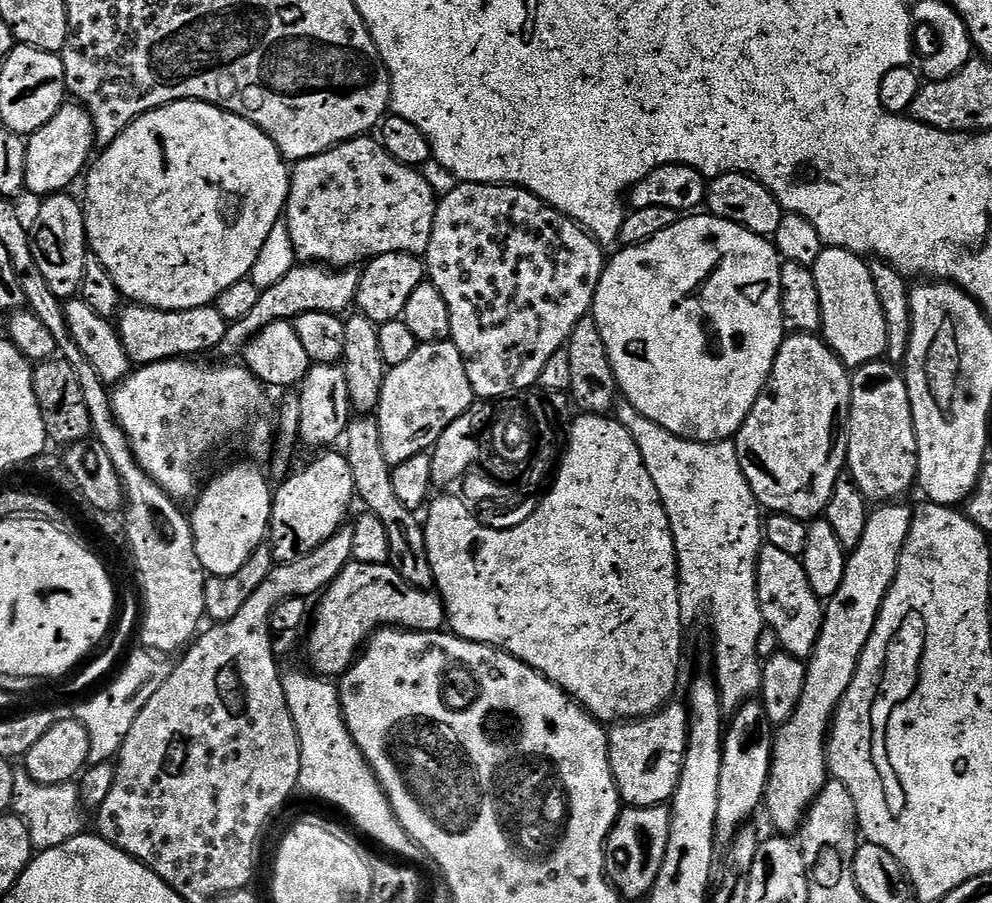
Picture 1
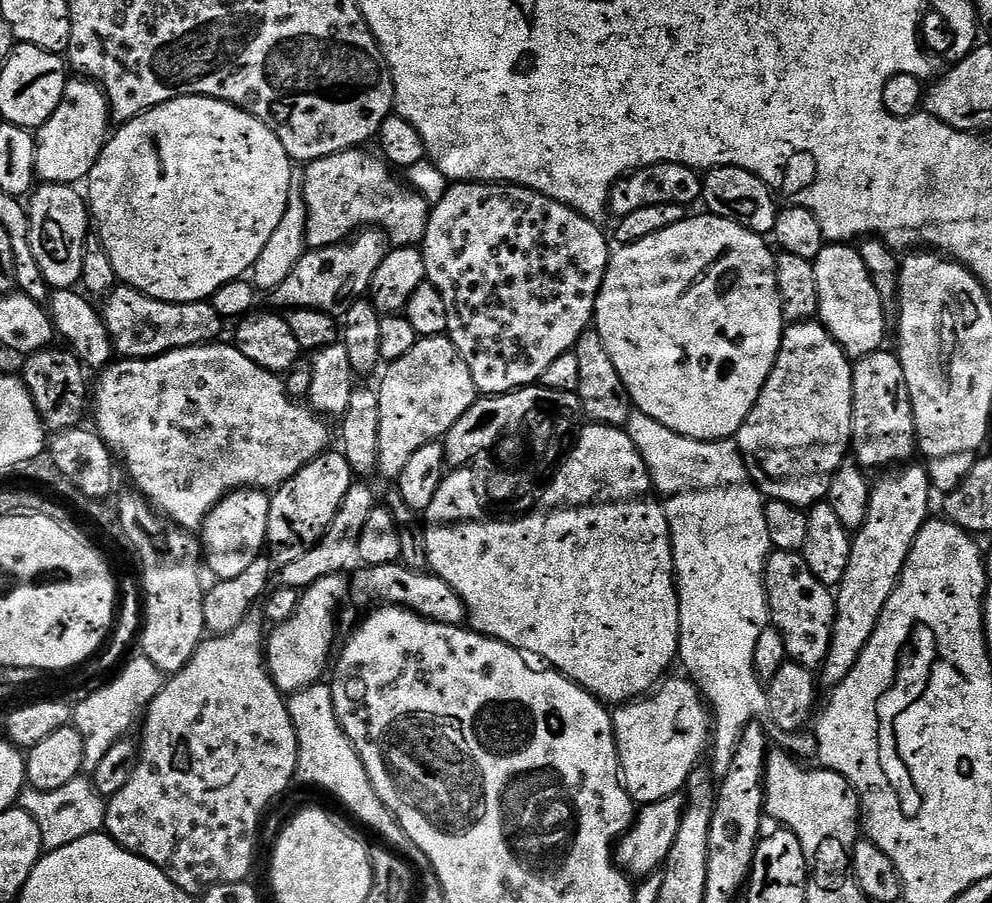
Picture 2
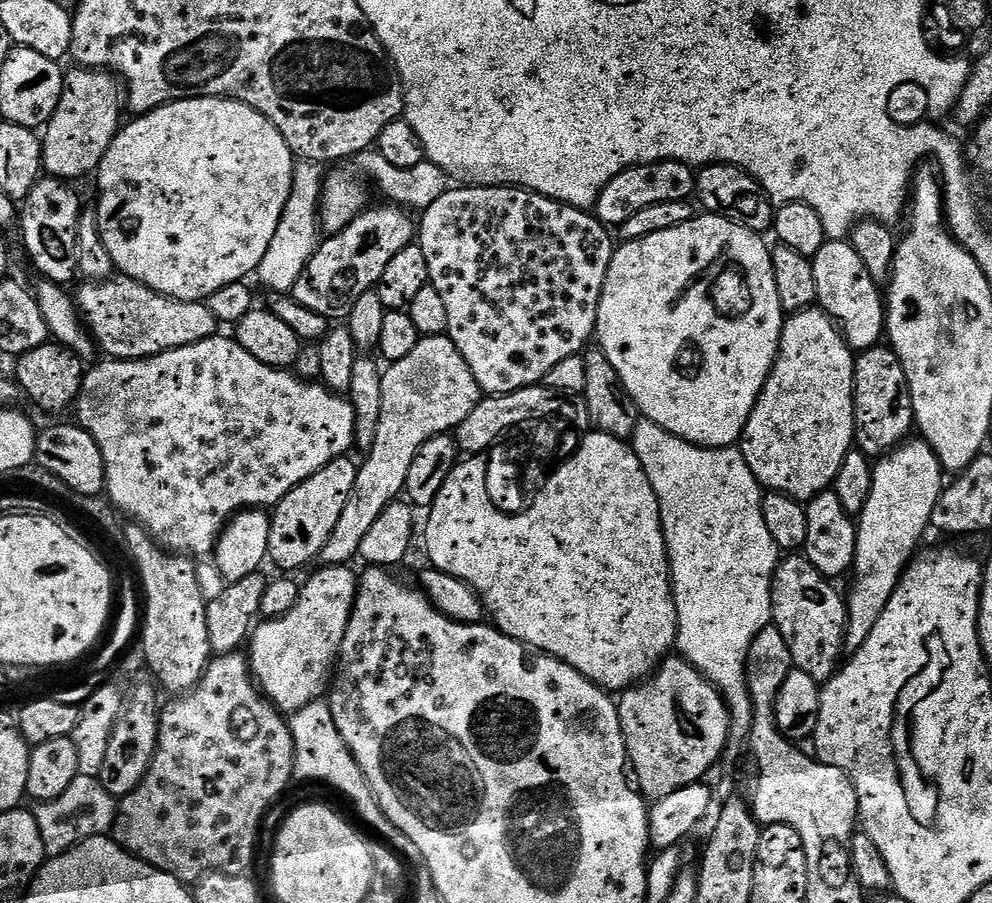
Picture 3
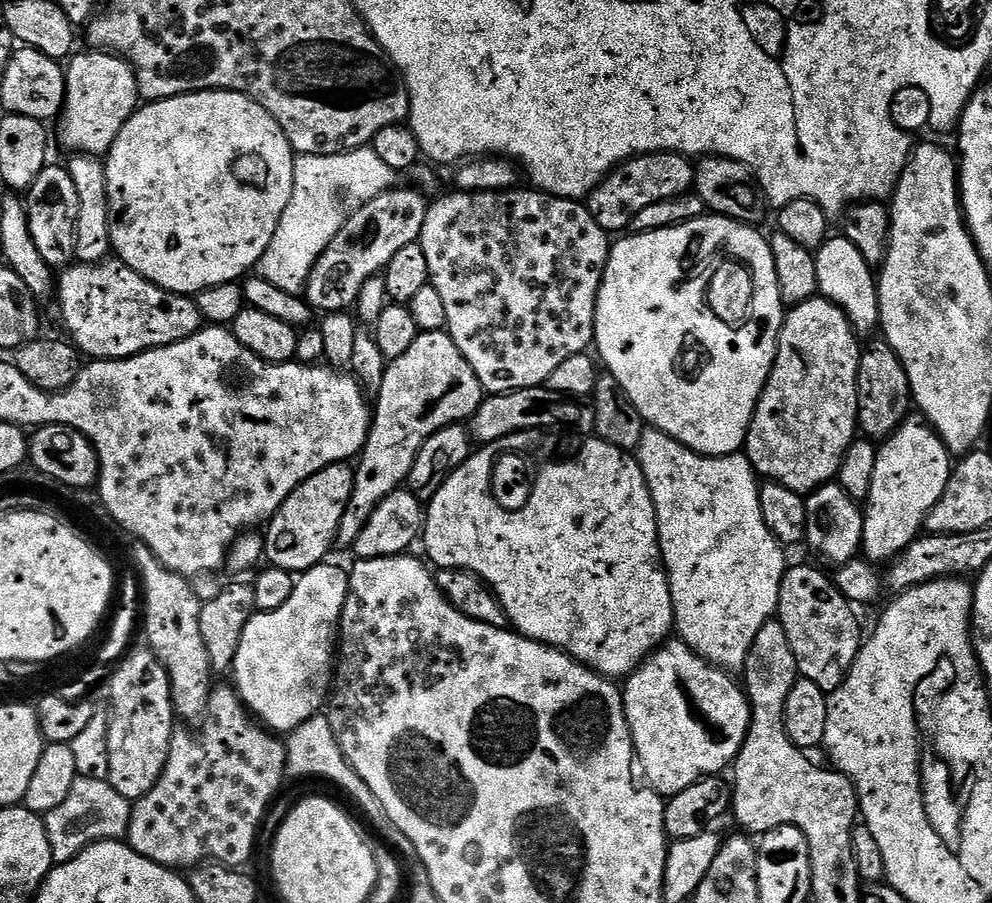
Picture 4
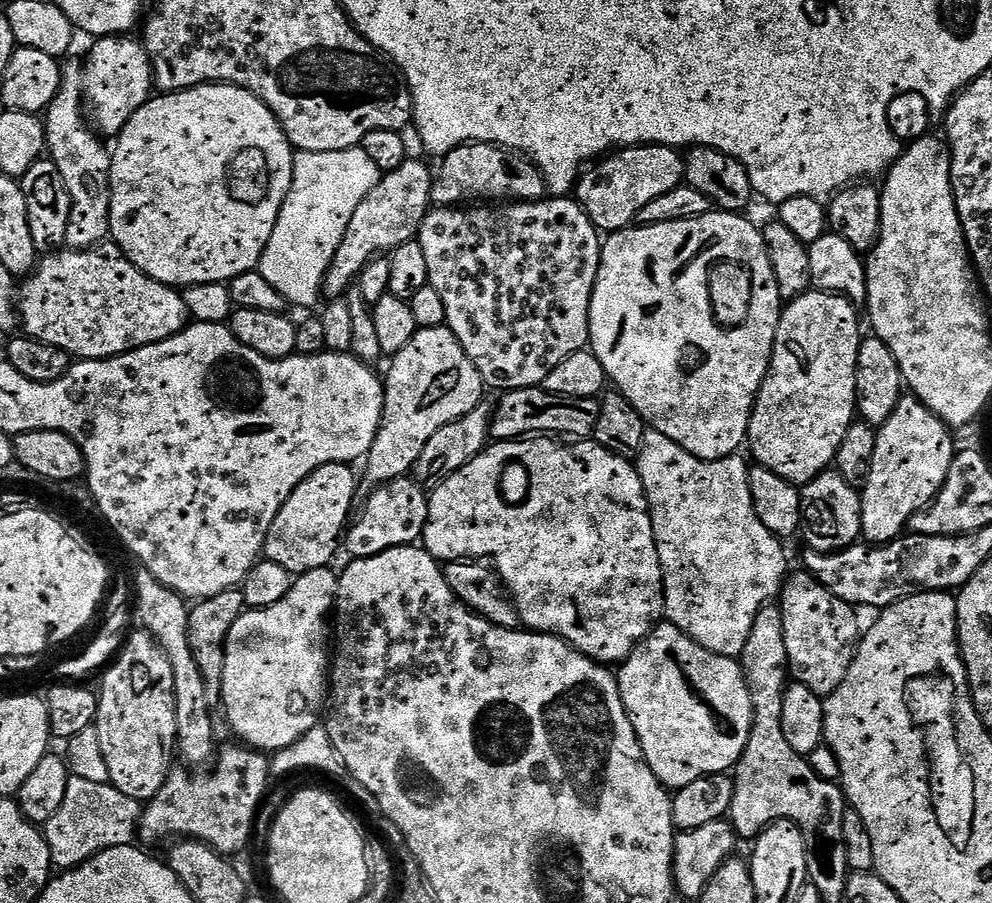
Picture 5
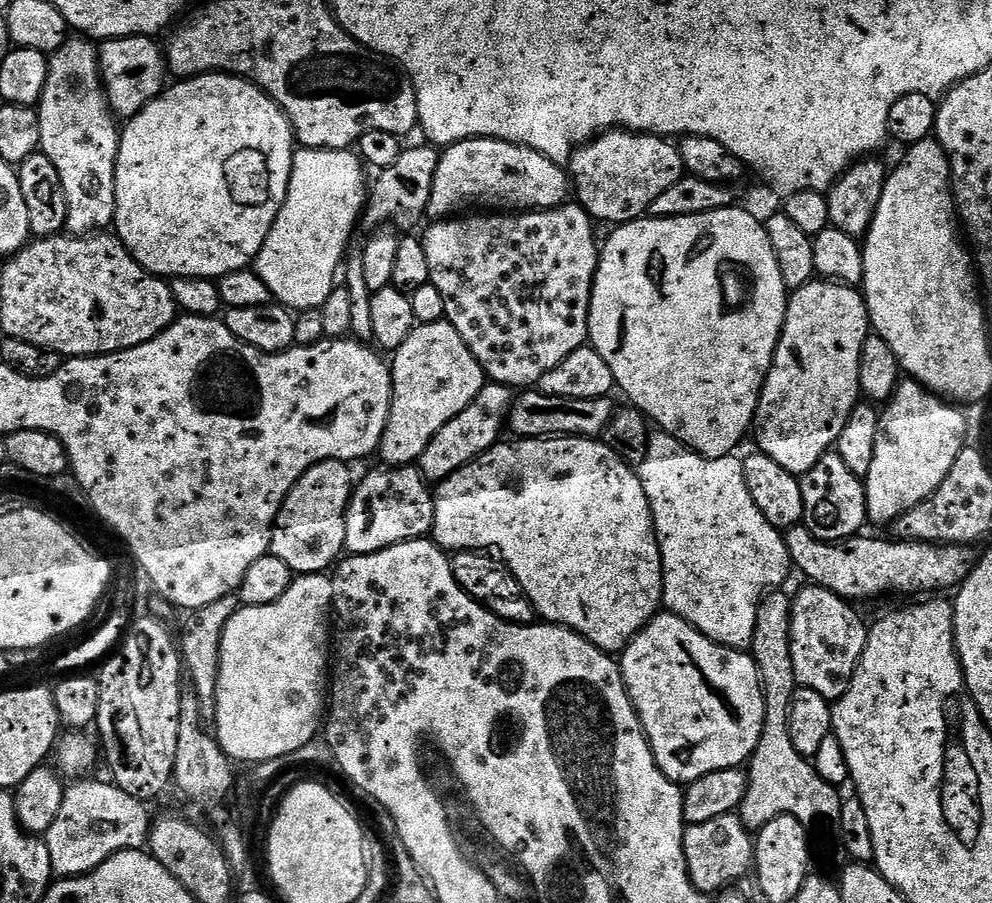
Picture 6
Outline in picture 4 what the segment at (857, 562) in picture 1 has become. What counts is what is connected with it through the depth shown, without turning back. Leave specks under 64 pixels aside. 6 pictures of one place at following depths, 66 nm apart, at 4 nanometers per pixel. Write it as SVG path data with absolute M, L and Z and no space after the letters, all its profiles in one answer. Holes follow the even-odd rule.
M920 418L912 419L905 419L904 423L879 445L878 462L874 462L874 482L870 482L870 494L862 508L864 513L862 552L873 562L895 560L902 550L906 550L906 546L910 546L917 536L921 535L928 519L928 512L934 510L938 498L942 498L946 482L954 467L953 457L931 424Z

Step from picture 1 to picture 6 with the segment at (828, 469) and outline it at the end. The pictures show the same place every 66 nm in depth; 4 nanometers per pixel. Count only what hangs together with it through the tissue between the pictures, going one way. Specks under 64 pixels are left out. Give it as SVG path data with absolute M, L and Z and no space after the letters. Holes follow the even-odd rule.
M816 278L813 279L811 284L797 288L791 295L789 295L788 309L784 315L784 325L780 331L780 341L776 347L776 353L772 359L772 365L768 371L768 376L764 379L764 385L760 391L760 401L756 407L754 436L756 432L755 447L759 449L759 451L765 452L770 458L774 458L774 462L778 462L778 466L784 467L785 470L790 470L790 474L801 477L807 474L810 470L814 470L814 466L818 466L818 462L835 449L838 438L842 434L842 430L846 430L846 418L850 418L854 406L861 399L858 370L860 369L862 346L866 342L866 338L869 334L870 321L868 319L868 303L855 287L825 280L823 278Z

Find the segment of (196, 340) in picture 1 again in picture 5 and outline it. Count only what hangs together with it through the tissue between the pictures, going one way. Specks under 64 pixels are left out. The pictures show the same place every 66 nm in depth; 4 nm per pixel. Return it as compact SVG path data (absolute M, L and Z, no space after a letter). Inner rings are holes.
M114 242L83 250L56 250L45 256L48 257L37 263L18 288L20 324L34 340L58 346L80 360L108 360L111 356L121 356L123 352L162 342L190 323L183 295L173 285L142 274Z

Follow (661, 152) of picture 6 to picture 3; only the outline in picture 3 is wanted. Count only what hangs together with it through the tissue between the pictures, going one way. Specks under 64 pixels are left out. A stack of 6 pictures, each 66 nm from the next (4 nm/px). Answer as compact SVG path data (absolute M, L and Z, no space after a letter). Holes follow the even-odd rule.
M677 160L639 164L633 168L624 168L614 178L610 178L610 182L606 182L594 205L594 215L605 226L618 226L646 206L654 206L658 202L691 201L695 191L696 172L691 164Z

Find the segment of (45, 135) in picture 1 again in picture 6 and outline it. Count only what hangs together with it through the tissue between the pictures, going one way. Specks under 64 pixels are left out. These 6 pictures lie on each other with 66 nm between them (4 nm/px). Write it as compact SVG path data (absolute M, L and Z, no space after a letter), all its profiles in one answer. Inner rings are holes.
M131 36L117 40L105 40L99 45L100 75L104 78L104 91L108 94L108 105L113 113L120 118L131 118L138 115L155 96L160 95L166 87L166 56L156 45L157 41L151 36Z

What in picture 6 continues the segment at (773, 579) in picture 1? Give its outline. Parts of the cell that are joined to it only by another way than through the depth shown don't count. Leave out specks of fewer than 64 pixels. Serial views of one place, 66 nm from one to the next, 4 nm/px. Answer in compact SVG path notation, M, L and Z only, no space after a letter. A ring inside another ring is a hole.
M808 582L800 593L792 596L792 621L790 622L790 658L794 662L794 674L799 687L818 690L822 698L830 702L838 701L850 686L856 673L858 662L868 644L869 625L855 612L853 605L825 588Z

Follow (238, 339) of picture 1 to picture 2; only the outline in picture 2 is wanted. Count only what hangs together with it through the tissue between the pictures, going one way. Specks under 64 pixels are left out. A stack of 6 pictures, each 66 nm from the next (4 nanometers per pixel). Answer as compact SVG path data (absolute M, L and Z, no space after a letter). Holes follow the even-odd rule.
M373 227L349 236L342 244L305 251L294 270L290 270L286 279L271 293L272 300L281 304L284 310L313 308L329 314L339 313L371 289L374 274L389 251L388 237Z

